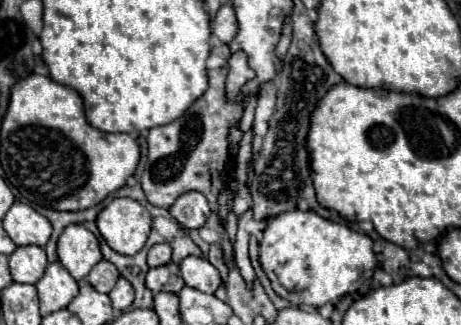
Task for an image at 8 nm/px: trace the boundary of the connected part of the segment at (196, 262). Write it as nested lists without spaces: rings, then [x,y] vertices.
[[[186,257],[180,265],[180,273],[188,287],[194,287],[204,293],[214,293],[222,285],[218,269],[202,257]]]

